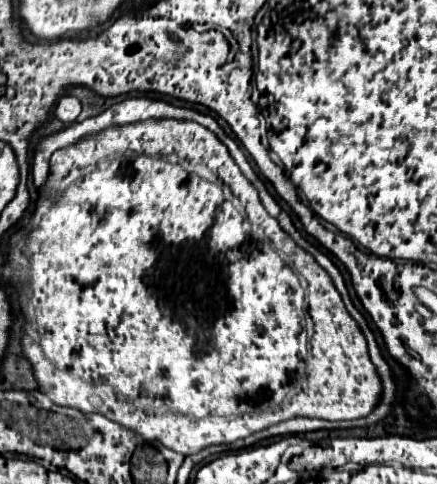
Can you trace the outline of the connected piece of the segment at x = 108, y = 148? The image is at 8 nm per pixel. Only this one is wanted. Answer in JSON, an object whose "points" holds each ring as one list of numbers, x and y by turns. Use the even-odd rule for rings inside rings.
{"points":[[147,119,147,123,129,123,127,127,107,127,107,131,103,131,101,135,87,135,87,137,79,139,79,143,73,143,71,147,65,147,65,149,59,149,59,151,53,153,50,158,49,179,47,179,45,186,39,189,38,195,36,216,43,217,41,217,41,223,33,231,27,233,25,247,23,247,23,251,29,255,29,265,27,265,29,287,31,287,31,299,29,301,33,303,33,313,35,313,37,355,31,355,31,351,33,351,31,349,31,343,23,343,21,341,21,347,23,347,23,357,31,363,31,369,33,369,33,375,35,375,35,381,39,385,39,391,45,393,53,403,63,405,63,407,73,407,73,409,79,409,83,413,101,413,107,419,111,419,111,421,127,427,129,431,137,433,141,439,145,439,145,441,159,441,161,445,165,445,165,447,169,447,169,449,173,449,175,453,181,453,181,455,195,455,195,453,199,453,201,449,205,449,209,445,227,445,227,443,233,443,237,439,249,437,253,433,259,433,259,431,263,431,263,429,267,429,267,427,271,427,275,423,281,423,281,421,287,421,287,419,293,419,293,417,317,417,317,419,329,419,329,421,345,421,345,419,361,419,361,417,367,417,371,411,375,411,375,407,379,407,381,393,383,393,383,385,381,385,379,373,377,373,375,365,371,363,365,335,361,333,359,323,355,323,355,319,345,309,345,303,343,303,339,291,335,289,333,279,315,261,315,257,311,253,303,251,279,227,277,219,273,219,271,215,267,215,267,211,261,205,261,199,259,199,259,193,255,191,255,187,241,173,235,161,231,159,227,147,207,127,203,127,203,125,195,123,195,121,183,121,183,119],[115,145,125,145,127,149,123,153,117,153,115,151]]}

